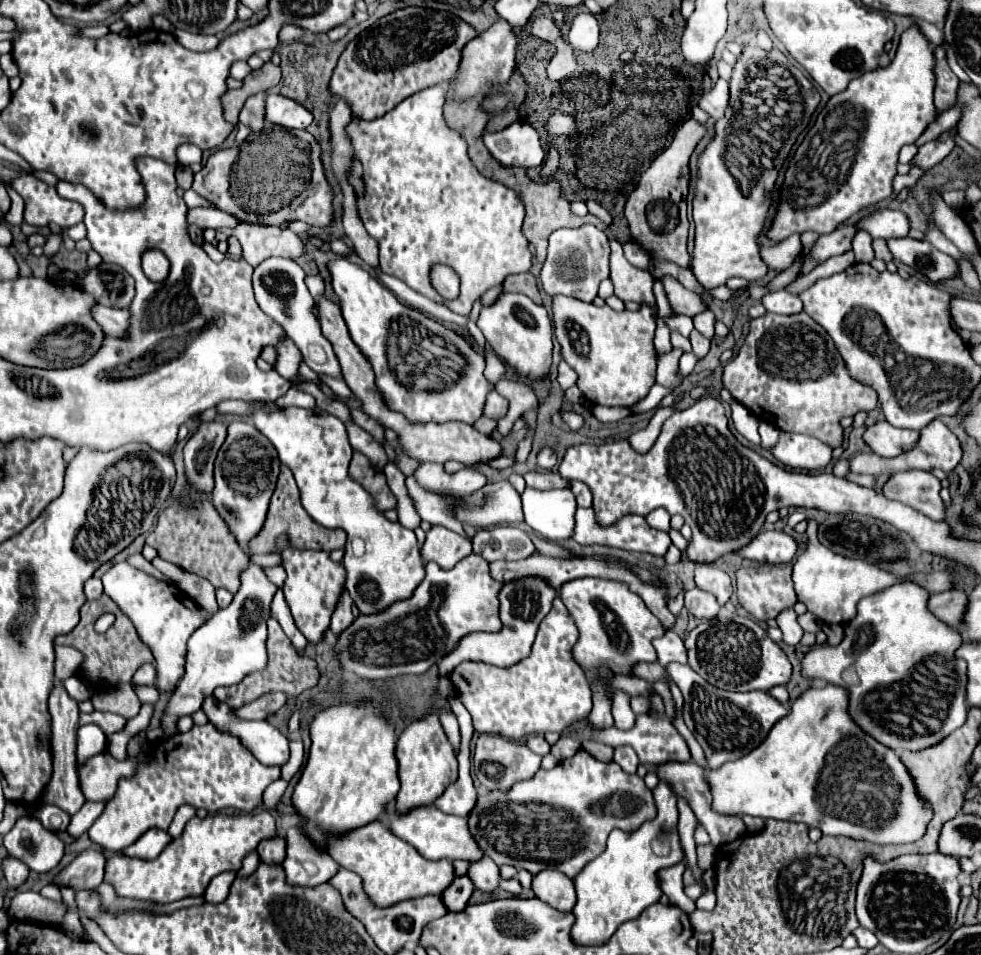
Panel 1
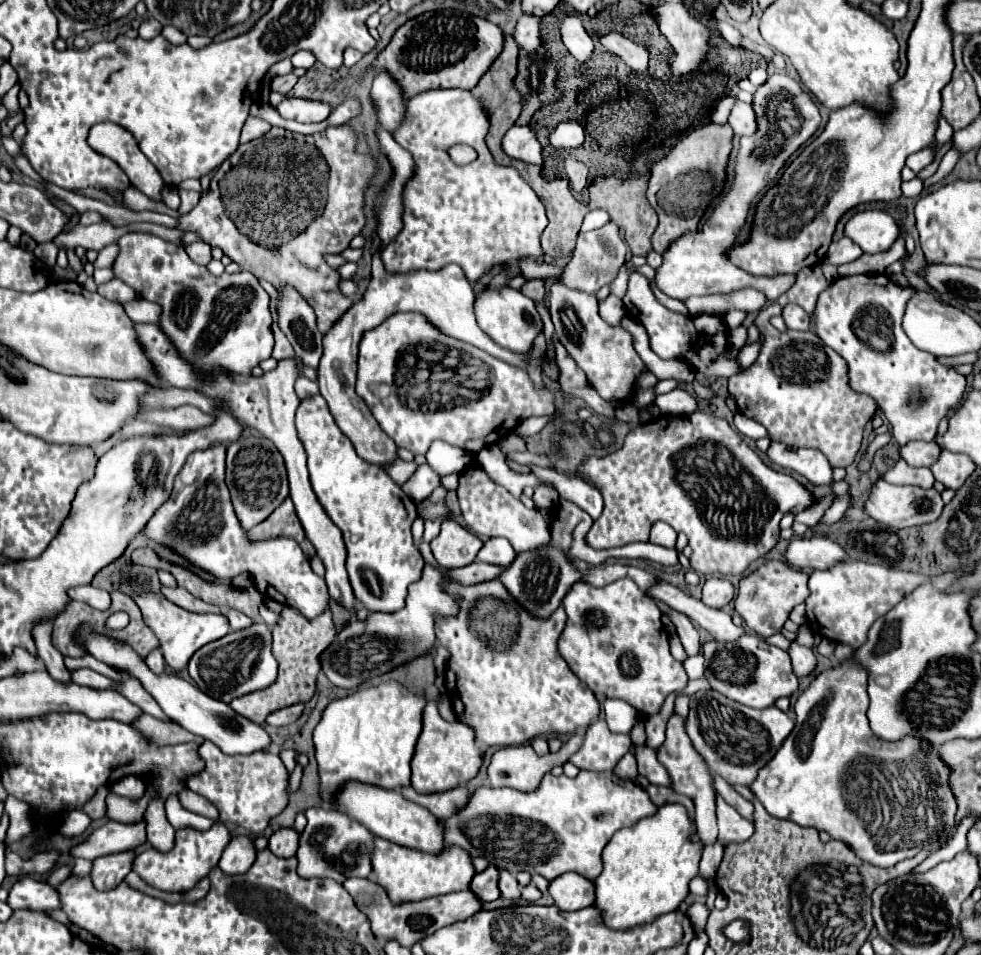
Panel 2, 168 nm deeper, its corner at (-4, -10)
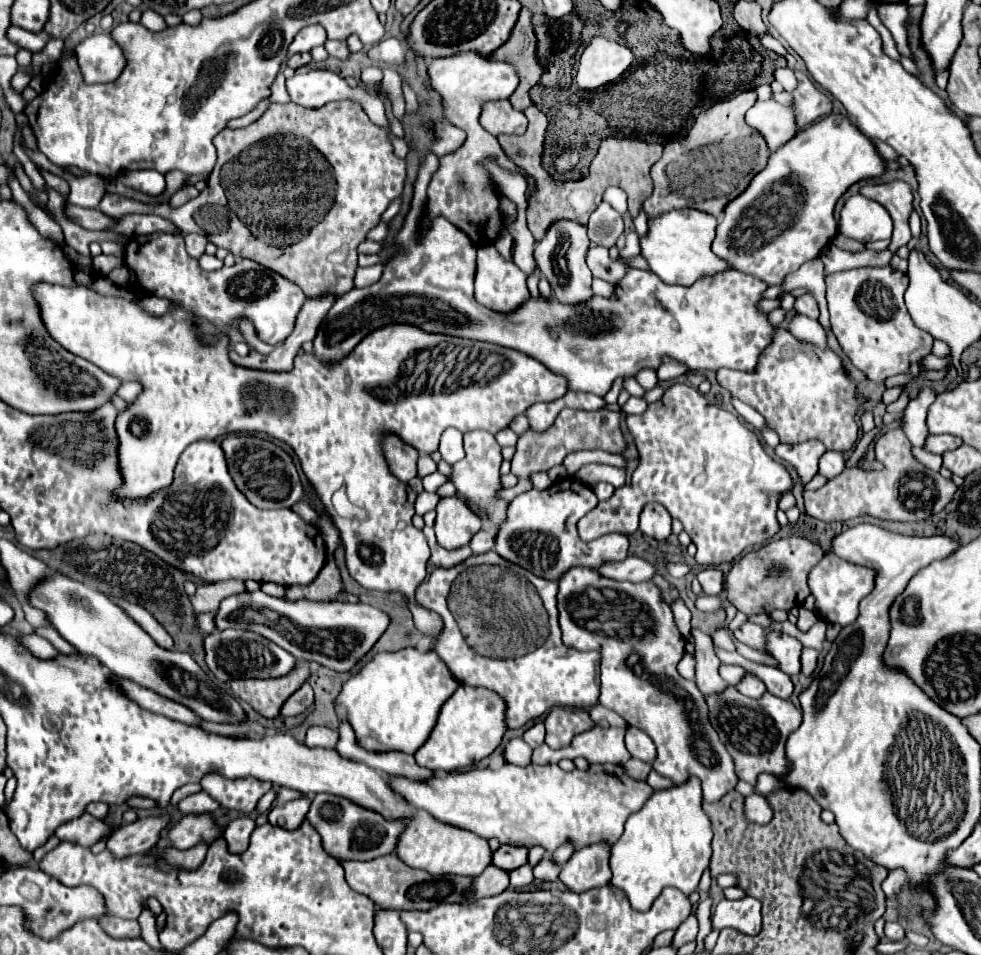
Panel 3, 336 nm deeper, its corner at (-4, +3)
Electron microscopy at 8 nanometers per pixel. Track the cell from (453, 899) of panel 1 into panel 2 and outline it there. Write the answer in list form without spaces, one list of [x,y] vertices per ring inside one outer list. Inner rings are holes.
[[[488,865],[486,871],[482,873],[476,873],[472,883],[470,883],[470,889],[478,895],[480,901],[494,901],[500,897],[500,889],[498,889],[498,867],[496,865]]]

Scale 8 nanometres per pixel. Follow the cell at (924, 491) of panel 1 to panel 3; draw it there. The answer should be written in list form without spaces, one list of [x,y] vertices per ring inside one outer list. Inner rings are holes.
[[[900,426],[888,430],[876,442],[876,460],[884,464],[884,470],[844,470],[836,478],[830,478],[820,490],[804,492],[806,514],[824,522],[844,522],[864,514],[894,522],[916,522],[940,512],[958,488],[952,480],[916,462],[910,454],[910,446]]]

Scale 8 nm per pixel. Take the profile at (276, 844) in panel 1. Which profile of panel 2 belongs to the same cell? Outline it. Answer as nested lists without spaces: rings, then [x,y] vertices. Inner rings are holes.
[[[282,827],[270,837],[270,851],[278,857],[294,857],[298,849],[298,831],[294,827]]]

